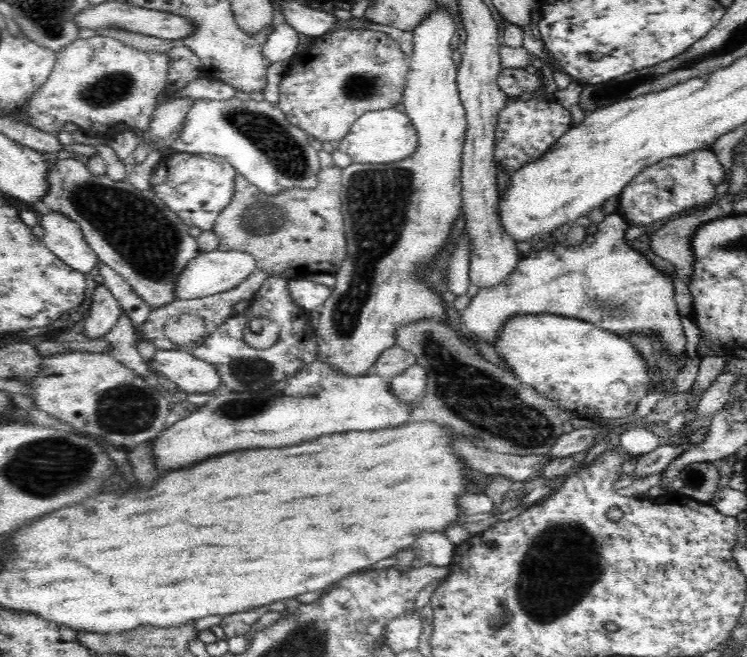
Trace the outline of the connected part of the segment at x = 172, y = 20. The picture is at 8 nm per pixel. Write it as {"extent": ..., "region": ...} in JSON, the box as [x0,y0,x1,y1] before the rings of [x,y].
{"extent":[75,1,196,42],"region":[[[106,1],[102,4],[91,5],[88,10],[78,12],[75,25],[78,29],[83,28],[94,31],[107,27],[120,28],[132,33],[176,42],[181,42],[184,38],[192,36],[192,32],[196,30],[196,24],[192,23],[192,20],[187,17],[132,6],[121,1]]]}

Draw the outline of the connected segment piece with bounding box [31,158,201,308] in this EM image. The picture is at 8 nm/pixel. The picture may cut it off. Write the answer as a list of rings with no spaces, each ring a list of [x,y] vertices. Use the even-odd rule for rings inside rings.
[[[72,158],[52,162],[48,160],[47,181],[47,195],[44,195],[31,209],[38,214],[59,212],[72,219],[80,227],[83,237],[99,260],[122,275],[132,287],[132,291],[143,298],[148,305],[154,308],[163,307],[177,299],[175,286],[178,276],[201,250],[196,239],[188,233],[189,227],[157,198],[153,190],[138,190],[126,180],[116,181],[107,174],[96,176],[88,169],[83,158],[79,158],[79,161]]]

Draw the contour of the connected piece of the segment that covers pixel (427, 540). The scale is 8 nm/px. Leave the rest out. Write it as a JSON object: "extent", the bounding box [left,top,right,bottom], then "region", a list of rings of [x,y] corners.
{"extent":[416,532,456,567],"region":[[[424,532],[416,542],[416,555],[426,558],[430,567],[447,567],[454,558],[456,546],[442,534]]]}

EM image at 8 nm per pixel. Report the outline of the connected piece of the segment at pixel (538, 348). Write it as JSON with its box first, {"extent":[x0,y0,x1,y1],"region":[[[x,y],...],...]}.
{"extent":[494,315,652,421],"region":[[[560,315],[512,316],[512,320],[508,320],[500,330],[494,347],[520,381],[534,387],[542,396],[548,397],[560,408],[572,411],[579,418],[600,421],[626,417],[634,413],[638,402],[648,396],[652,389],[650,369],[639,349],[630,344],[626,337],[596,328],[584,320]]]}

